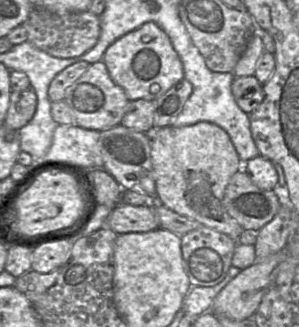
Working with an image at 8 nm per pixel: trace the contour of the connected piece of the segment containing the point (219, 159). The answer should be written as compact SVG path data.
M201 121L183 127L151 128L145 133L150 139L156 202L233 240L245 237L247 233L223 207L225 189L243 163L226 131Z

